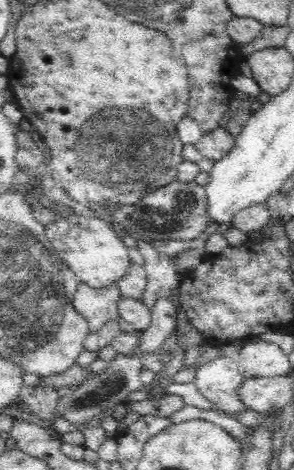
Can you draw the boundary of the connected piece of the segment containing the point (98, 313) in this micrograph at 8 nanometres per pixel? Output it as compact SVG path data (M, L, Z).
M80 283L74 297L74 306L78 312L90 321L90 332L102 328L108 321L119 317L118 301L122 298L116 283L102 288L90 287Z

